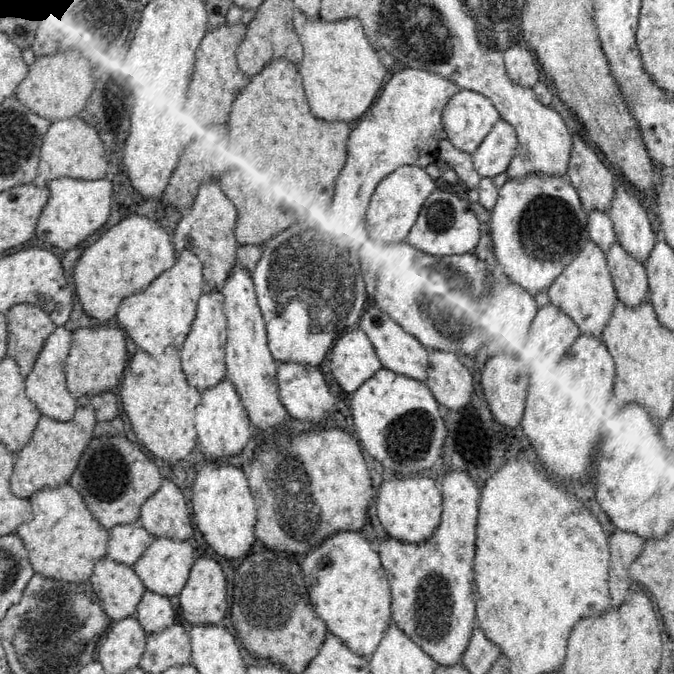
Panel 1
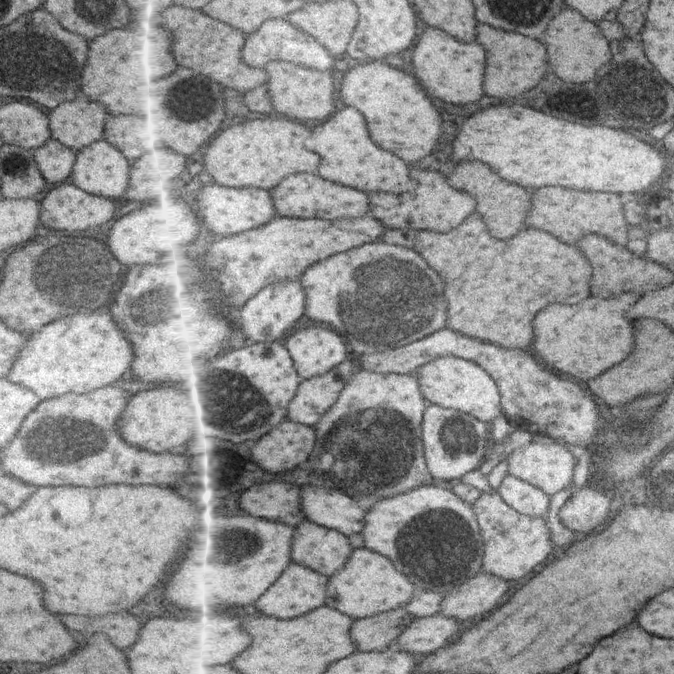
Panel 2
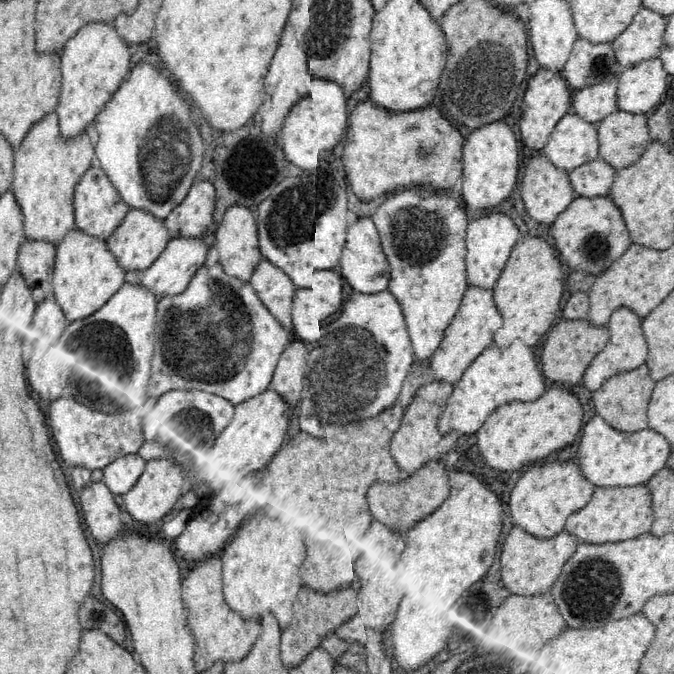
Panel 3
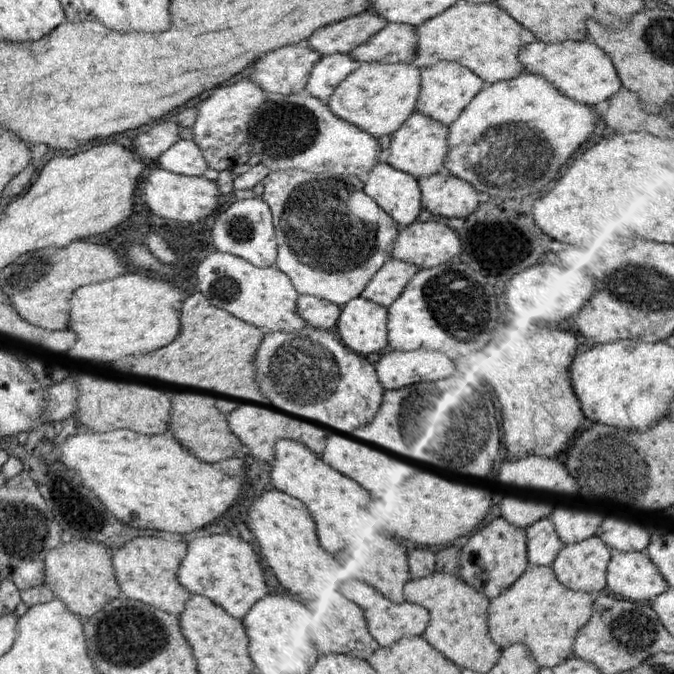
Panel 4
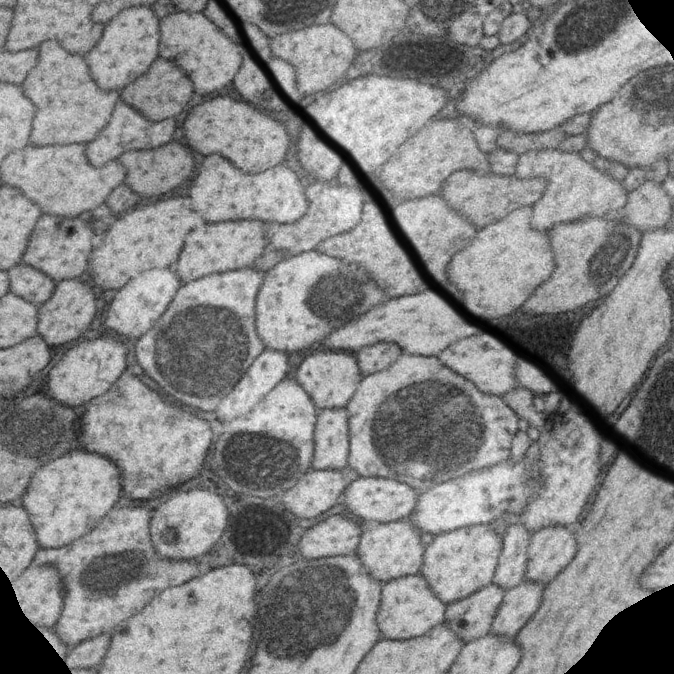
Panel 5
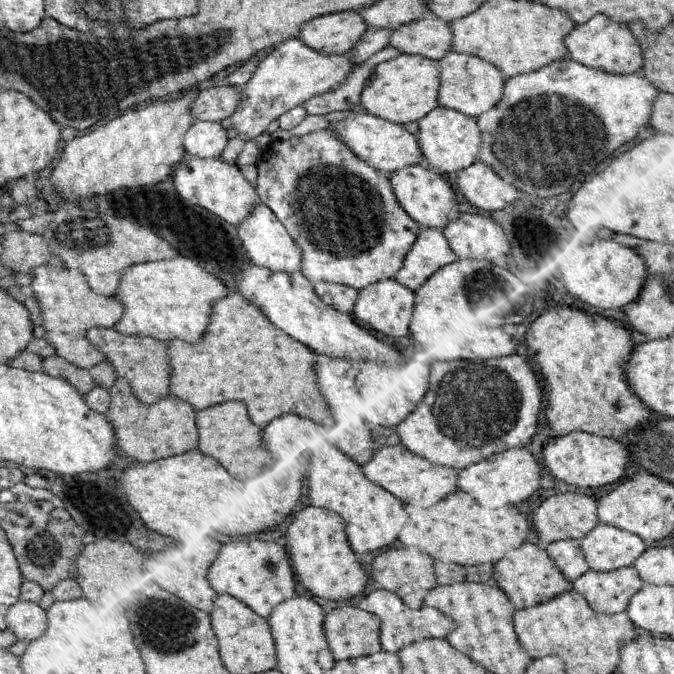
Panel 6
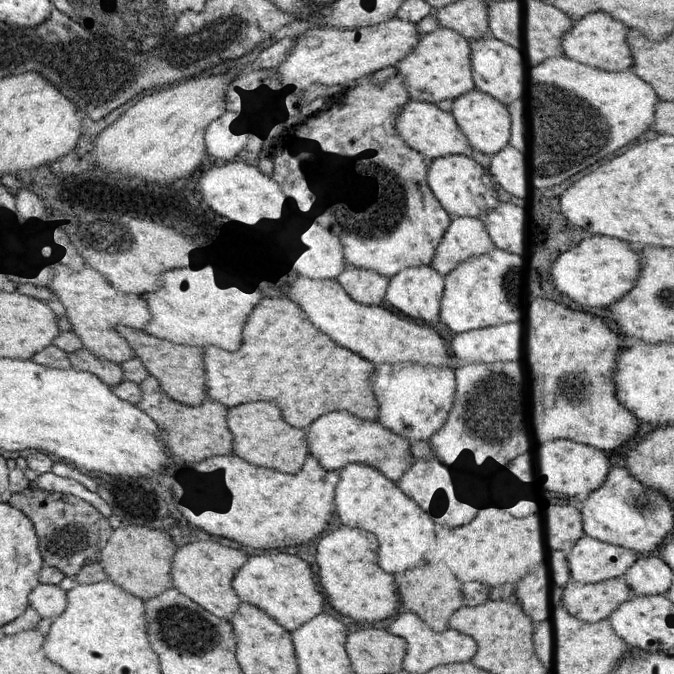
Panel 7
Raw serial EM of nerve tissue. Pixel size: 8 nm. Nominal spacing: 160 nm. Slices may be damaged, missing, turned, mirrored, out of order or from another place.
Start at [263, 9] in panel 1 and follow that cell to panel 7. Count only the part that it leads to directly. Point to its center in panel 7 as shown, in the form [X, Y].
[179, 369]

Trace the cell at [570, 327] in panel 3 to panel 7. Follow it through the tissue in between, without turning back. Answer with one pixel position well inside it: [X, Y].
[434, 594]

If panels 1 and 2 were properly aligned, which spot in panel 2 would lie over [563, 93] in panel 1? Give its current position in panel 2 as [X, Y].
[581, 558]

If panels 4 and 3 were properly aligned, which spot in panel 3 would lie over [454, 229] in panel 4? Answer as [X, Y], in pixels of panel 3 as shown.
[228, 196]

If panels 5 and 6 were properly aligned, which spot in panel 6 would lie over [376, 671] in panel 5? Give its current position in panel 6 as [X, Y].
[515, 55]

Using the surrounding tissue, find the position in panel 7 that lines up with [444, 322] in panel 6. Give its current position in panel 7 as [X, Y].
[462, 307]

